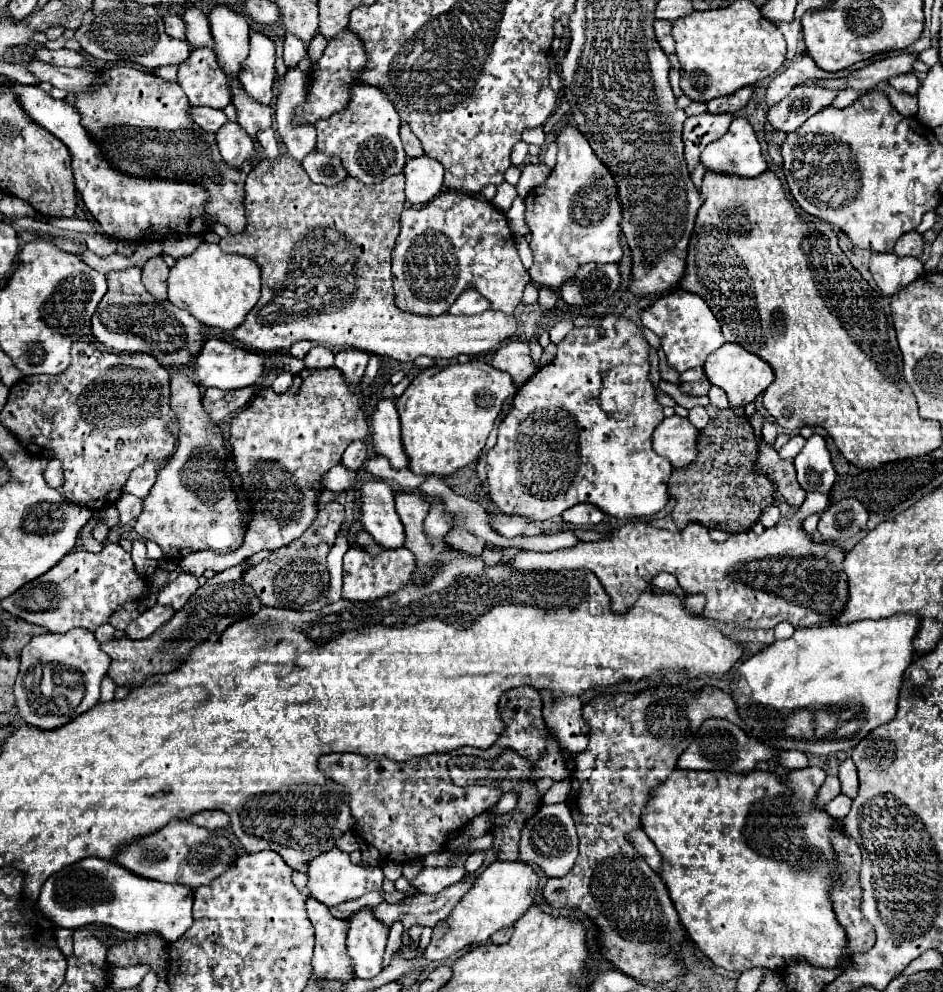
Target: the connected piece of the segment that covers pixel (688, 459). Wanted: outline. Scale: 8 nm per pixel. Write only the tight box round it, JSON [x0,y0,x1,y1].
[652,414,698,468]

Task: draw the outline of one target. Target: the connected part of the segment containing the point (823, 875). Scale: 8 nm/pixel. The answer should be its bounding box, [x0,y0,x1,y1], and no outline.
[642,768,848,972]

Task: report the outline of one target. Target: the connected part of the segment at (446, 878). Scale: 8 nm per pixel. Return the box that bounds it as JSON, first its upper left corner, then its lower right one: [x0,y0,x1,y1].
[410,856,466,894]

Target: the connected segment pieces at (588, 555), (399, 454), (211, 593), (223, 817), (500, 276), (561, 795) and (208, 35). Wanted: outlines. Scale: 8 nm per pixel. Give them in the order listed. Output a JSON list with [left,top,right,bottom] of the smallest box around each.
[[510,494,848,630],[370,398,408,468],[100,578,262,688],[192,810,230,830],[392,192,530,316],[542,780,570,804],[182,6,216,50]]

